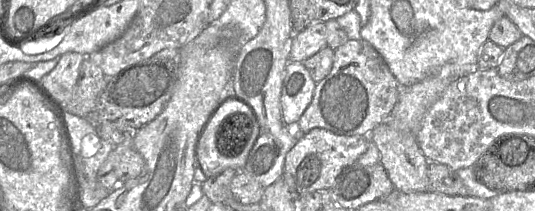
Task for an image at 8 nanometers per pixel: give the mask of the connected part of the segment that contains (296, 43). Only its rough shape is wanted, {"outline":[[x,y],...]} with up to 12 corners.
{"outline":[[325,23],[295,32],[290,60],[303,62],[327,44]]}

